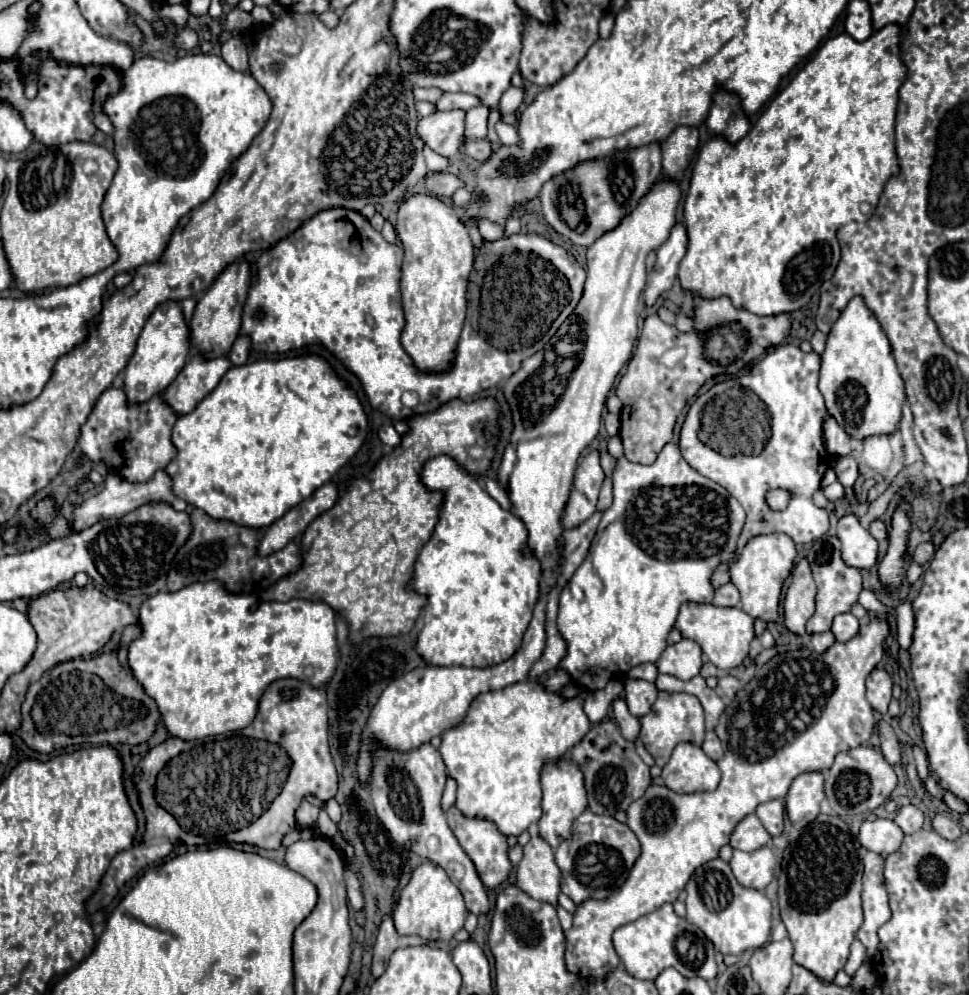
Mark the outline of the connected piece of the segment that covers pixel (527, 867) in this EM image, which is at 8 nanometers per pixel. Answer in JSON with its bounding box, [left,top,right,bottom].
[517,832,559,904]

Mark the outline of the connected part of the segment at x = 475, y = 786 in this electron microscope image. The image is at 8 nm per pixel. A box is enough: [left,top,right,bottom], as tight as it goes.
[439,680,589,838]

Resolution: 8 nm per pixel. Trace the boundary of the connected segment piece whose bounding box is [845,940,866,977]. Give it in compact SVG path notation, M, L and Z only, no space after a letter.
M855 940L851 944L851 952L849 954L849 960L847 960L847 966L845 966L845 972L852 977L858 968L863 964L866 950L863 948L863 944L859 940Z

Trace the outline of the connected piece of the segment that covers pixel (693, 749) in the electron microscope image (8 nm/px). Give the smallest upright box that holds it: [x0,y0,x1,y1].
[661,742,721,794]

